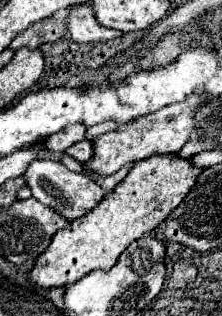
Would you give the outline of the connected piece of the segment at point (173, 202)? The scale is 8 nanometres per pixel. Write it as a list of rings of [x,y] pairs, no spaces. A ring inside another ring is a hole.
[[[177,153],[153,155],[137,161],[129,169],[127,177],[111,193],[107,193],[95,209],[55,233],[51,245],[29,273],[29,279],[39,287],[49,289],[75,283],[93,269],[111,269],[129,243],[141,239],[169,217],[169,213],[193,189],[201,171],[203,169],[195,167],[191,159],[183,159]]]

